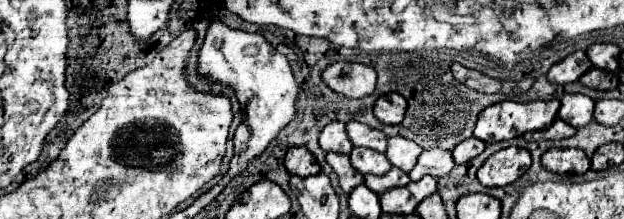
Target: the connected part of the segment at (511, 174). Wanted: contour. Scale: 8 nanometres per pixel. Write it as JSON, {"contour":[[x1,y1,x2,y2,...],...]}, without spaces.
{"contour":[[508,147,494,153,480,169,478,179,486,187,504,187,522,177,532,165,530,153,526,149]]}

